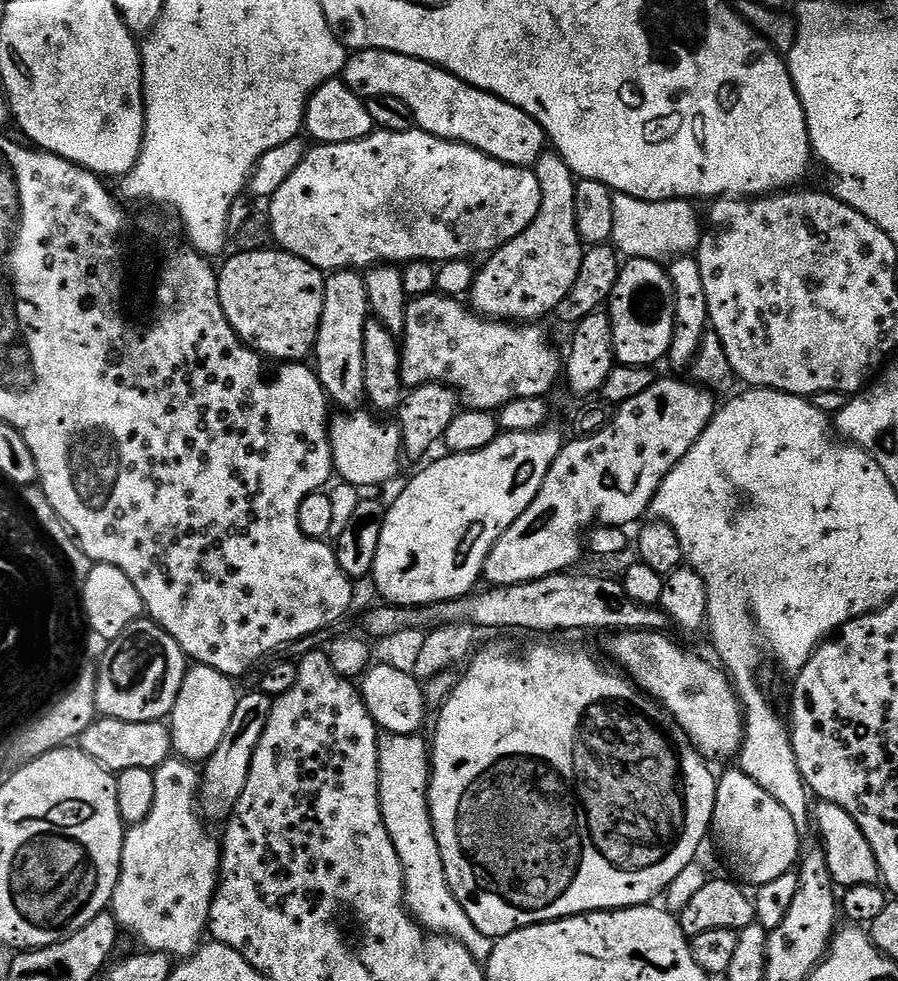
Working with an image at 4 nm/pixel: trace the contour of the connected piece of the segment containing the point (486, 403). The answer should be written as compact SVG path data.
M443 294L409 299L406 322L400 340L400 377L405 389L423 384L447 384L456 389L465 409L495 413L504 404L518 398L544 398L562 376L562 356L548 341L548 332L536 322L517 326L512 322L490 320L477 314L467 303Z

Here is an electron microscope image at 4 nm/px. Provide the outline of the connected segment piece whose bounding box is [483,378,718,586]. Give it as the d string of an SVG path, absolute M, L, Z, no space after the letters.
M684 378L672 379L676 380L653 379L652 385L642 390L638 398L630 398L630 402L619 405L612 421L602 430L592 436L569 439L565 443L558 458L554 458L534 502L530 502L514 526L510 526L502 538L498 538L492 553L486 558L483 579L488 580L489 585L521 584L552 576L556 572L569 571L572 563L579 558L582 541L593 525L635 525L641 519L639 516L649 511L666 474L670 474L690 446L698 442L718 407L717 397L708 389L687 379L680 380Z

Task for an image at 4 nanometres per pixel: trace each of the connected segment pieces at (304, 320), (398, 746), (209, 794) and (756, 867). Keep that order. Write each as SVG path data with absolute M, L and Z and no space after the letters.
M283 250L262 252L238 252L229 255L224 269L218 272L220 301L222 310L230 326L241 341L252 351L268 356L275 362L300 362L304 355L311 353L316 346L318 326L322 322L322 302L324 301L325 273L297 256Z
M385 735L380 741L380 809L386 830L398 850L404 867L404 902L412 919L432 934L450 936L457 940L478 961L487 962L494 941L470 918L454 898L446 882L446 870L438 850L438 842L428 811L428 782L430 779L430 748L423 735Z
M253 690L237 699L234 706L234 718L230 718L230 726L226 729L226 735L218 750L209 760L203 761L200 772L200 795L198 807L205 821L227 821L232 811L236 808L238 798L242 798L242 790L246 790L246 778L250 778L250 762L254 750L258 746L258 738L262 736L262 730L266 728L266 722L270 718L273 697L265 692Z
M739 768L722 772L717 779L712 825L714 836L716 832L728 864L735 872L733 875L745 885L757 888L772 882L791 871L799 861L802 834L790 814Z

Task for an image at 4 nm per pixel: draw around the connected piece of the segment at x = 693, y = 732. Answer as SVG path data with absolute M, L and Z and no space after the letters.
M617 632L609 640L612 641L608 648L612 651L613 658L621 664L619 667L628 679L670 713L676 725L688 736L688 741L699 750L701 756L735 757L739 753L744 743L744 713L731 679L727 680L714 665L707 664L702 657L679 648L664 632Z

